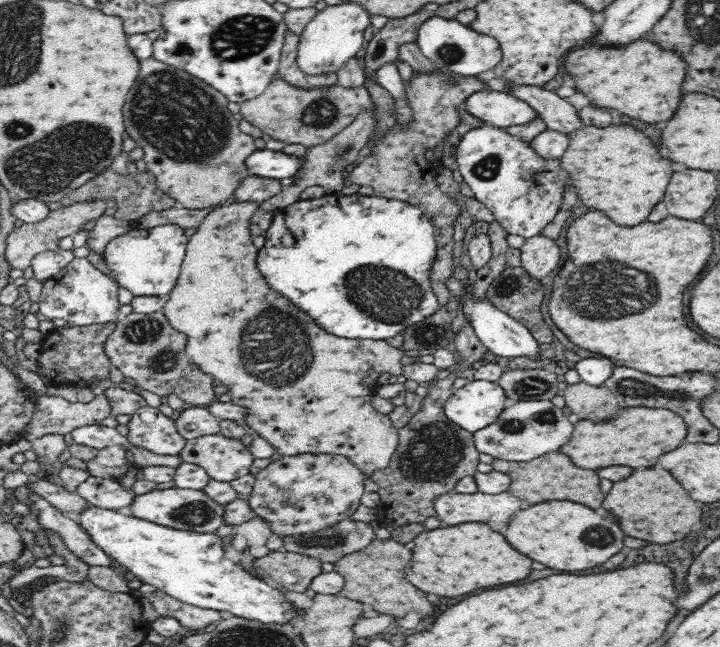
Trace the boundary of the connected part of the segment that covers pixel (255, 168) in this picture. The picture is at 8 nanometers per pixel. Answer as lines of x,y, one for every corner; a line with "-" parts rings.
266,148
257,149
244,160
248,174
262,178
291,178
300,170
302,159
289,156
283,151
271,151

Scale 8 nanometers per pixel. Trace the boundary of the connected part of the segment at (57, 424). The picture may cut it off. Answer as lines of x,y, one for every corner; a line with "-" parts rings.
48,394
36,399
36,412
25,427
23,439
30,442
46,434
69,436
81,426
98,425
111,414
111,404
105,394
96,395
89,403
68,402

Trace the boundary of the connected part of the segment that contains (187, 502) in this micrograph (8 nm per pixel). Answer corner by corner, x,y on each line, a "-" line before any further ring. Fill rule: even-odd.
176,486
135,495
126,512
132,517
181,531
212,534
224,524
224,505
214,502
204,491

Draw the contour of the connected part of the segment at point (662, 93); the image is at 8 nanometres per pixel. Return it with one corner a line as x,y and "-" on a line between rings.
640,39
623,47
575,48
563,59
564,71
574,80
576,92
582,93
589,104
612,108
642,122
668,120
684,95
681,87
686,76
686,63
680,55
666,51
648,39

